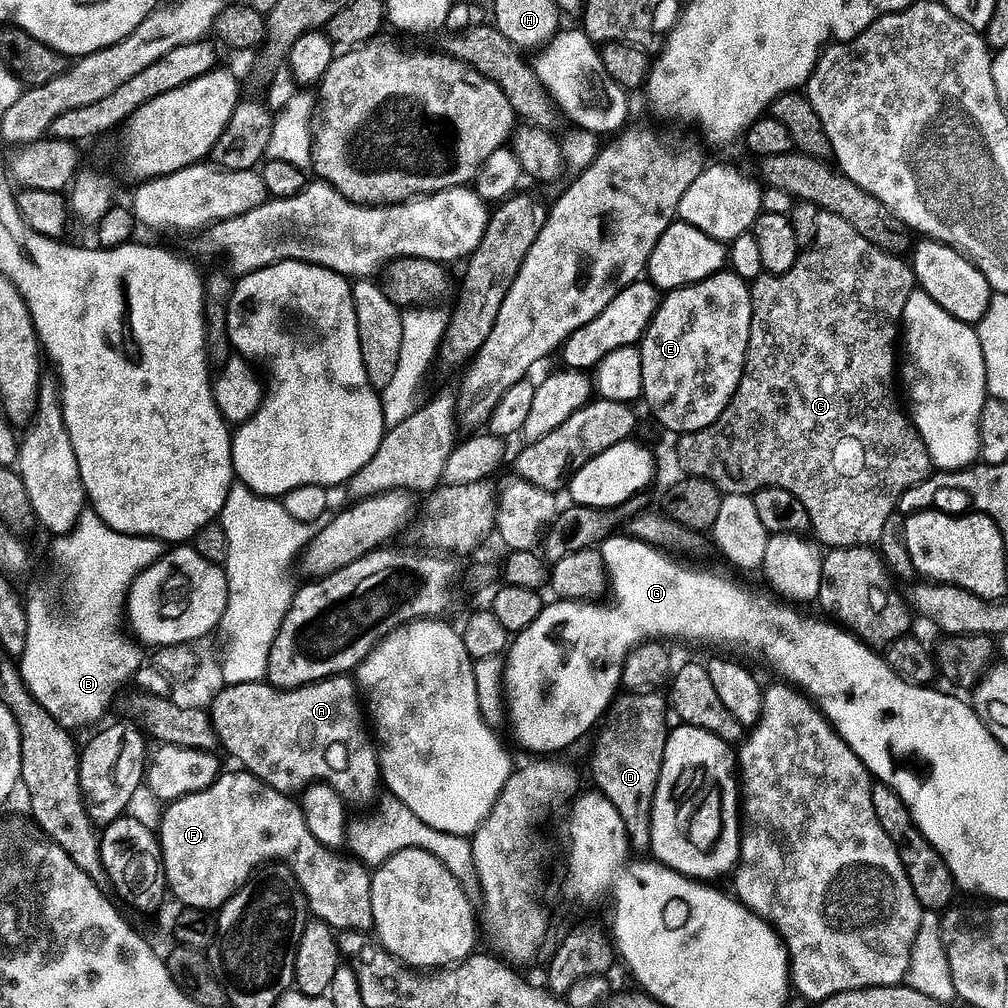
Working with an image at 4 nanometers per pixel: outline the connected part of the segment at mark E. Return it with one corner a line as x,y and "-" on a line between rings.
725,270
716,276
706,278
697,284
690,284
686,288
677,288
674,292
669,292
661,299
660,309
654,314
650,326
646,330
644,339
640,341
638,347
642,362
642,386
643,403
648,403
652,407
652,412
656,415
656,420
668,432
675,434
687,434
689,432
701,432
722,416
726,406
732,401
732,395
738,390
740,380
744,376
744,363
748,360
748,347
750,346
750,334
752,333
752,289
749,281
737,276
732,270

